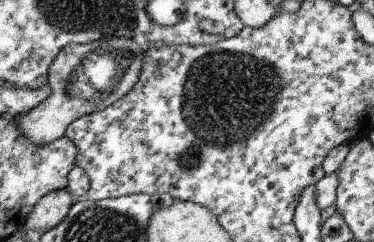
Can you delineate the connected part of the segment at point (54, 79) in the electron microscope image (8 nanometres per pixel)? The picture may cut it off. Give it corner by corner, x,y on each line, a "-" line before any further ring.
102,37
89,44
68,44
56,56
48,74
51,96
33,108
25,118
19,118
19,127
29,142
45,146
64,136
68,126
78,118
108,108
123,98
139,80
145,47
132,40

